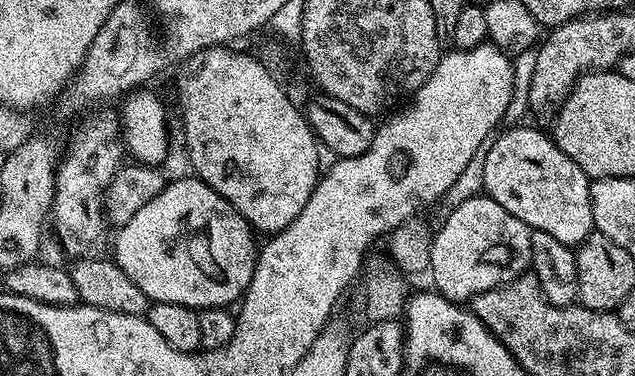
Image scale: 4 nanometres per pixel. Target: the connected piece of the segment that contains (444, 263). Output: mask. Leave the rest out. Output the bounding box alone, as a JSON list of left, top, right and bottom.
[429,195,532,303]

